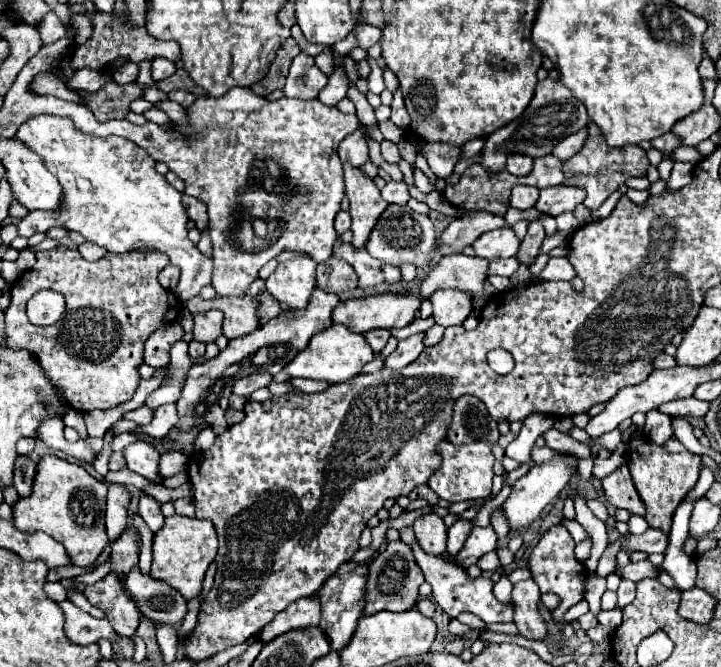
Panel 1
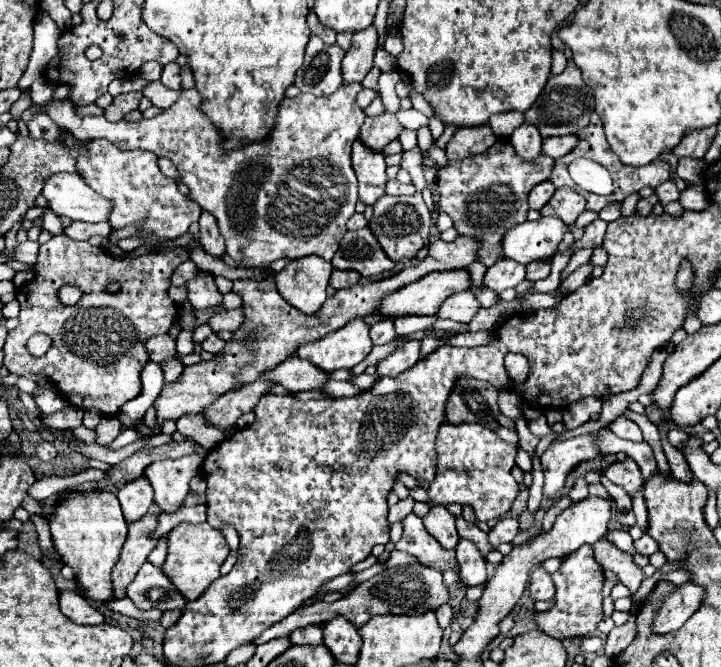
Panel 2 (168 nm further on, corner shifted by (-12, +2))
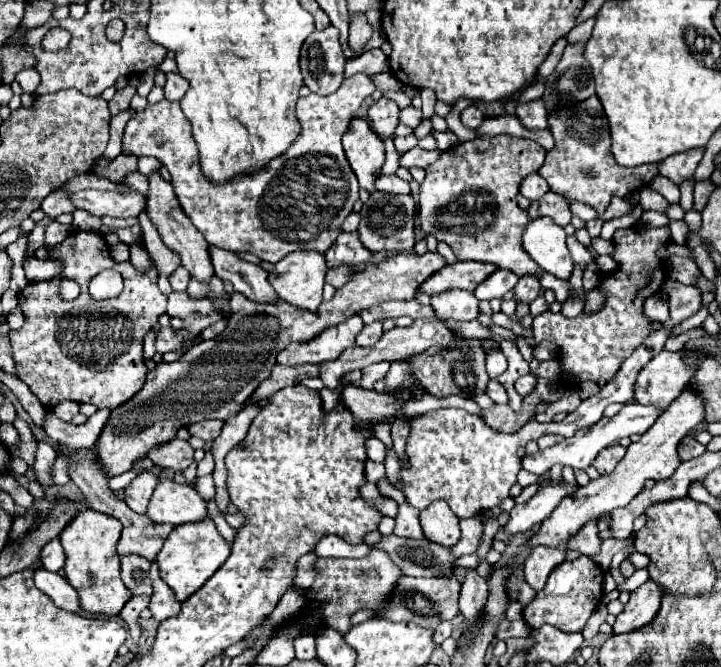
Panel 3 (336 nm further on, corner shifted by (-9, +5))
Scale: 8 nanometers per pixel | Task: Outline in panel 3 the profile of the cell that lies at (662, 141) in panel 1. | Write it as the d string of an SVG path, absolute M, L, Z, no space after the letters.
M685 179L685 183L681 183L681 207L687 211L687 209L691 209L693 207L693 185L695 185L695 181L693 179Z

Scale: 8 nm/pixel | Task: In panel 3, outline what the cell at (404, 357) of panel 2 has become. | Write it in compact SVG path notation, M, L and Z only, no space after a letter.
M377 361L377 363L371 363L369 367L363 369L363 377L361 377L359 385L361 385L363 389L373 389L373 383L379 381L379 379L383 379L385 373L389 371L389 367L391 367L391 361Z

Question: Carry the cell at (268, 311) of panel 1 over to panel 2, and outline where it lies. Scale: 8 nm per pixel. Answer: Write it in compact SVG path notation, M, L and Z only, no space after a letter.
M458 236L452 242L434 240L430 244L428 256L422 262L412 264L412 266L400 270L398 274L394 274L390 278L376 280L376 282L366 282L366 284L356 284L356 286L338 290L332 298L328 298L324 302L322 310L318 310L314 316L302 314L300 310L290 306L278 294L272 276L264 278L264 280L240 279L233 281L232 290L242 298L242 308L244 308L242 326L232 334L232 338L226 342L226 346L212 360L202 360L198 364L184 366L184 372L180 374L180 378L162 388L160 396L154 402L156 426L150 428L142 420L138 420L138 422L132 424L132 428L138 430L142 434L142 438L146 438L146 436L158 434L166 420L174 420L176 422L184 414L202 414L224 392L236 390L236 388L240 388L244 384L254 382L260 374L264 374L266 370L276 368L280 362L284 362L286 358L296 354L296 350L302 344L320 340L328 332L334 332L334 330L346 326L346 322L350 322L354 318L368 316L370 312L374 312L380 306L380 302L384 300L386 294L390 294L390 292L394 292L394 290L398 290L398 288L402 288L402 286L406 286L410 282L416 282L418 278L422 278L422 276L426 276L430 272L468 268L476 260L476 250L478 248L480 246L472 238L460 238Z

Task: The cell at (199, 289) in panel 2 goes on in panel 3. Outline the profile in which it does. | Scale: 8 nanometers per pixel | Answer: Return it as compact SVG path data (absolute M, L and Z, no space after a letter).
M159 173L149 175L147 215L149 215L151 223L157 227L163 243L181 257L181 265L189 271L189 275L201 283L209 283L213 277L213 265L209 259L209 243L205 243L205 237L201 235L201 231L197 231L197 227L193 227L193 223L189 223L189 215L185 215L185 211L181 211L181 205L175 197L171 183L163 181Z

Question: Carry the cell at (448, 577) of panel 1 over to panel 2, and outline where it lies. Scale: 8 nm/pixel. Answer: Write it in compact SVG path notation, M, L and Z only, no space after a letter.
M408 514L402 520L404 534L398 540L396 548L404 550L412 556L416 556L422 564L428 564L430 568L436 568L440 572L456 570L456 554L454 550L442 550L436 538L428 534L422 520L416 514Z

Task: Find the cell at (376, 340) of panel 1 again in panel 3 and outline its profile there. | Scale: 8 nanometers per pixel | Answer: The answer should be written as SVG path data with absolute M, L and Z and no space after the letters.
M381 321L369 323L369 325L363 327L361 335L357 335L357 345L361 345L361 347L373 347L373 345L379 341L381 335L383 335L383 325L381 325Z

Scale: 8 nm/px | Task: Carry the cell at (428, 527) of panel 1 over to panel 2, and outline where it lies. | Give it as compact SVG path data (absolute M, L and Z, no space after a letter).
M432 506L430 512L424 516L426 530L440 542L444 550L454 550L460 536L456 530L456 518L444 506Z

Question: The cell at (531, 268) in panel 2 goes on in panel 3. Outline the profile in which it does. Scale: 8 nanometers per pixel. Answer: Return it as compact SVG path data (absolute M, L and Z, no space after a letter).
M523 275L519 277L519 283L515 285L515 301L531 303L541 293L541 281L537 275Z

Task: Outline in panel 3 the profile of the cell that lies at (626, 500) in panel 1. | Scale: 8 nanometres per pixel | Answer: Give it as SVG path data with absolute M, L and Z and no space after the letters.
M621 445L607 447L607 449L603 449L603 451L597 455L597 459L593 461L593 467L595 467L601 475L611 473L613 467L617 467L617 463L625 457L625 451L627 451L627 449L621 447Z

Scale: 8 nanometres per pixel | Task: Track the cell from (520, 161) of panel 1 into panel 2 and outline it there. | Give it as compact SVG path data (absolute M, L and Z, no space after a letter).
M524 122L522 126L518 126L512 132L510 142L516 148L516 154L520 154L522 158L532 160L532 158L542 154L542 136L536 130L536 126L530 124L530 122Z

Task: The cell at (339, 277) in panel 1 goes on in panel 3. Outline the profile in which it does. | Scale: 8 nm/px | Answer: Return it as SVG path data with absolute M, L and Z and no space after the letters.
M341 265L341 267L333 267L333 269L329 269L327 271L327 283L329 285L333 285L333 287L341 287L341 285L345 285L351 277L353 277L353 267L345 267L345 265Z

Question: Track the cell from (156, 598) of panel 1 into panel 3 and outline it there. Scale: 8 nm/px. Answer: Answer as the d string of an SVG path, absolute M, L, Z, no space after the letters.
M139 555L121 557L121 579L133 595L153 595L153 583L149 579L149 561Z

